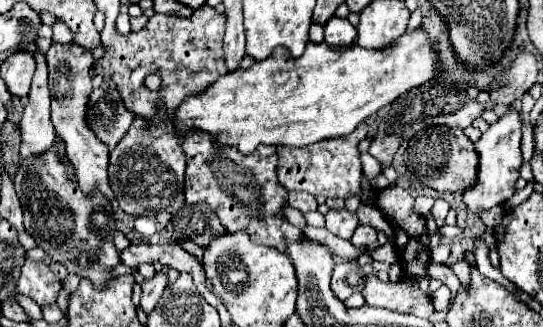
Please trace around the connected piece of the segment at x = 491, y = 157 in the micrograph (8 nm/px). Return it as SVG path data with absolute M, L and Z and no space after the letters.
M511 107L497 123L489 125L487 133L481 135L481 139L475 143L475 151L479 155L479 169L477 169L477 181L463 193L463 201L467 209L471 209L475 215L481 211L501 205L505 199L509 199L515 193L515 181L519 177L519 167L523 163L521 155L521 117L515 107Z

